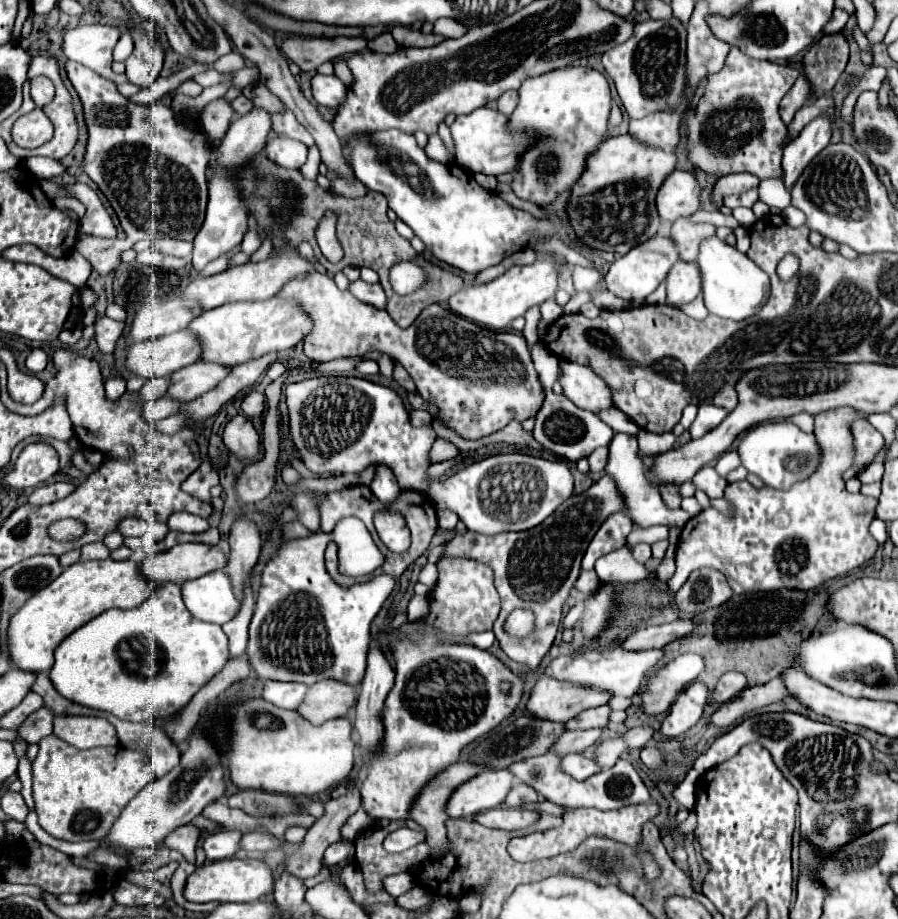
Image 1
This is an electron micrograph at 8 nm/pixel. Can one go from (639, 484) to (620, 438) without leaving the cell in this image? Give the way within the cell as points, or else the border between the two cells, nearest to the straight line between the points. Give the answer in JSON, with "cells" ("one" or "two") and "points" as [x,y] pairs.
{"cells":"one","points":[[624,461]]}

